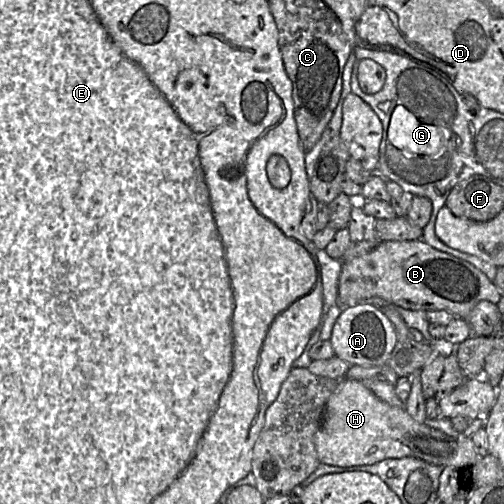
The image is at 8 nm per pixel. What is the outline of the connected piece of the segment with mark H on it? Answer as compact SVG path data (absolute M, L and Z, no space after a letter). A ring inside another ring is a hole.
M348 378L339 380L335 391L328 399L321 425L314 437L314 444L321 463L339 467L374 464L390 458L415 457L442 467L469 466L463 471L464 477L465 471L473 469L471 466L482 458L475 451L471 437L465 436L463 432L457 437L451 437L424 423L419 423L404 408L393 407L380 400L360 380Z

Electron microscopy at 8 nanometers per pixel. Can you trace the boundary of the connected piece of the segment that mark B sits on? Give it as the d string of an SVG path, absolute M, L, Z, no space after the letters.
M422 239L411 240L411 241L384 241L381 242L377 247L371 250L369 253L359 256L353 259L350 259L346 262L342 263L341 273L338 280L338 297L339 302L344 306L354 306L357 304L364 304L364 300L367 300L372 297L381 297L394 305L399 307L409 309L409 310L442 310L451 313L454 318L466 319L466 317L470 314L472 309L478 304L480 301L489 301L493 304L497 304L500 300L502 293L498 290L498 288L488 279L488 277L475 268L470 263L454 257L448 253L439 251L429 244L427 244Z

